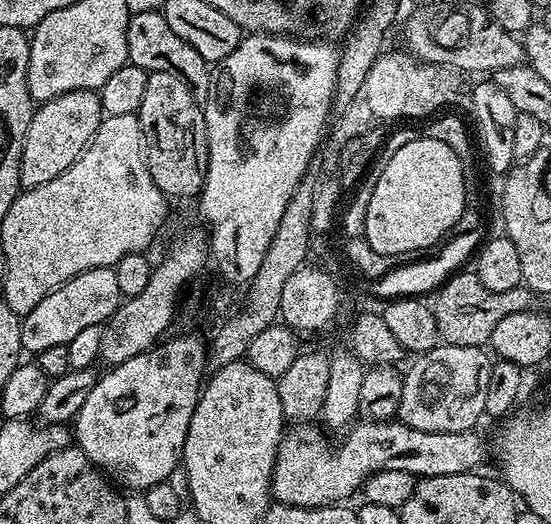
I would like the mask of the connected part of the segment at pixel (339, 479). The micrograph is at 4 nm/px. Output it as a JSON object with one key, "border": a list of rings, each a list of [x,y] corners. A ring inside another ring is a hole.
{"border":[[[362,419],[354,423],[344,433],[345,442],[341,452],[329,448],[326,433],[320,427],[309,422],[301,422],[290,427],[281,438],[281,447],[277,449],[277,461],[273,467],[273,482],[271,496],[278,504],[287,504],[291,508],[323,508],[337,506],[348,498],[352,492],[362,491],[365,479],[379,470],[407,470],[412,476],[424,478],[427,476],[442,476],[443,474],[463,474],[476,472],[485,460],[485,444],[476,435],[476,431],[468,432],[428,432],[415,430],[405,424],[393,420],[372,421]]]}

